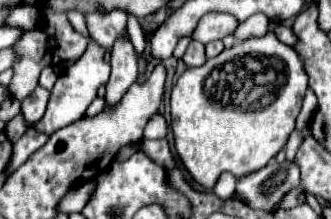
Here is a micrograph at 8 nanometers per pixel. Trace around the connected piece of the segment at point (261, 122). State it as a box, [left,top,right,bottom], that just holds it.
[170,19,308,191]

